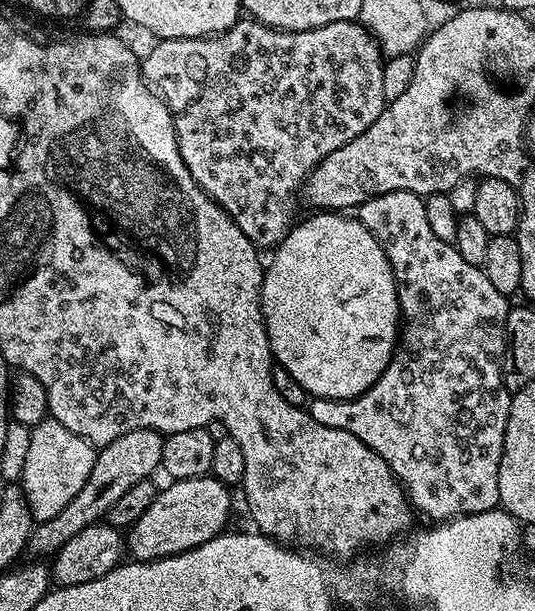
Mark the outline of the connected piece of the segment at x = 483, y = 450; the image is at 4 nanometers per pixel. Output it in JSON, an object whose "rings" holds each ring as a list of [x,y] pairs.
{"rings":[[[414,192],[379,194],[360,204],[355,210],[355,216],[363,226],[367,226],[367,230],[371,230],[371,234],[379,241],[387,254],[393,276],[397,279],[397,297],[401,307],[403,327],[399,332],[399,343],[397,351],[393,353],[393,361],[366,392],[352,396],[349,400],[313,398],[310,399],[307,410],[311,414],[311,418],[315,418],[315,422],[323,422],[323,426],[335,430],[347,430],[347,434],[355,434],[355,438],[359,438],[359,442],[363,442],[371,450],[375,450],[375,454],[379,458],[383,458],[383,462],[387,462],[393,475],[401,481],[406,497],[412,502],[412,505],[416,509],[418,507],[425,515],[430,516],[430,521],[444,522],[453,520],[457,516],[474,516],[496,508],[500,505],[499,464],[503,455],[504,431],[507,429],[511,395],[505,389],[505,383],[501,377],[501,359],[505,353],[505,323],[511,307],[510,297],[499,294],[499,290],[495,290],[491,278],[487,278],[484,267],[467,262],[463,259],[463,254],[459,254],[457,248],[443,242],[443,238],[438,238],[431,231],[431,226],[427,222],[425,201],[422,197],[416,196]]]}

